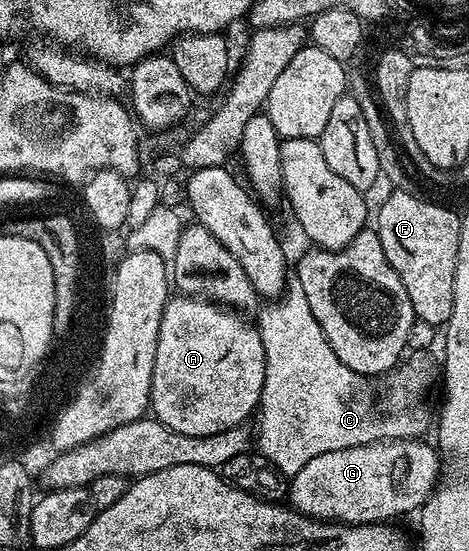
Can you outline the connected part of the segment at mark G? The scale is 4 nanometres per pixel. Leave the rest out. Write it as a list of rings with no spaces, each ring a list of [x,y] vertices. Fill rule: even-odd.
[[[416,438],[414,440],[378,440],[365,446],[353,446],[345,450],[333,450],[329,454],[317,454],[317,458],[309,458],[309,462],[305,462],[305,466],[301,466],[301,470],[297,470],[297,474],[290,477],[290,507],[294,508],[296,512],[300,512],[302,516],[312,516],[315,520],[322,520],[324,522],[335,521],[340,524],[376,524],[378,522],[391,522],[396,519],[394,516],[403,516],[406,512],[411,512],[411,514],[418,513],[423,503],[430,498],[431,493],[435,491],[441,480],[441,473],[439,474],[440,453],[437,451],[434,443],[426,444],[427,442],[428,441],[423,438]]]

